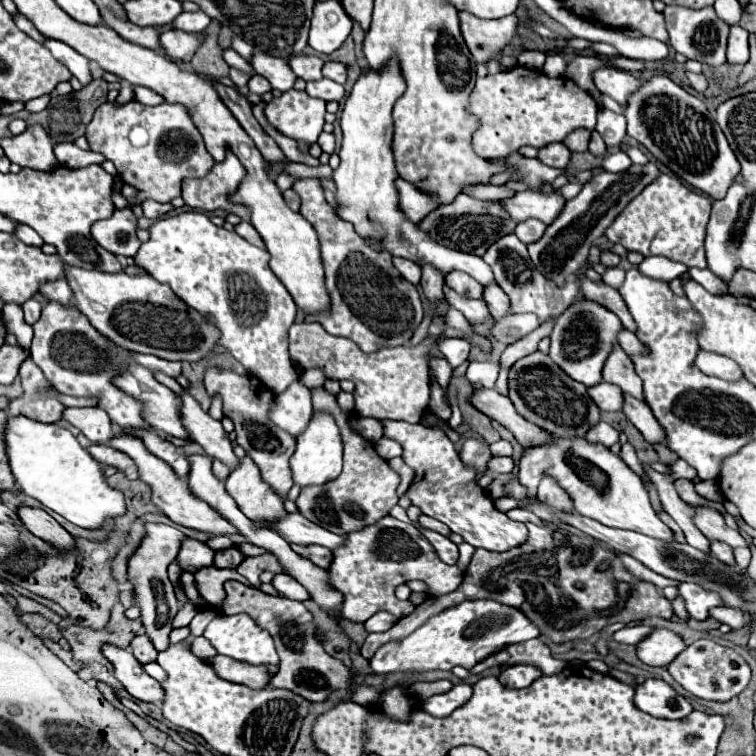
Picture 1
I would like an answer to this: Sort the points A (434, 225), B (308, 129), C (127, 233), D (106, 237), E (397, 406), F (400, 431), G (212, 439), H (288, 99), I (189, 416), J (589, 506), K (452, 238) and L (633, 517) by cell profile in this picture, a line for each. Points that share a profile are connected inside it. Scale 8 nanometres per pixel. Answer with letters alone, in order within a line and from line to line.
A K
B H
C D
E
F
G I
J L

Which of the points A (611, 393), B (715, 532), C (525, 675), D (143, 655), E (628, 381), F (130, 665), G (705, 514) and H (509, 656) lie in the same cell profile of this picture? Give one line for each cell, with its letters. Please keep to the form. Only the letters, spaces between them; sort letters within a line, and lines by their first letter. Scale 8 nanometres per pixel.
A
B G
C
D
E
F
H

